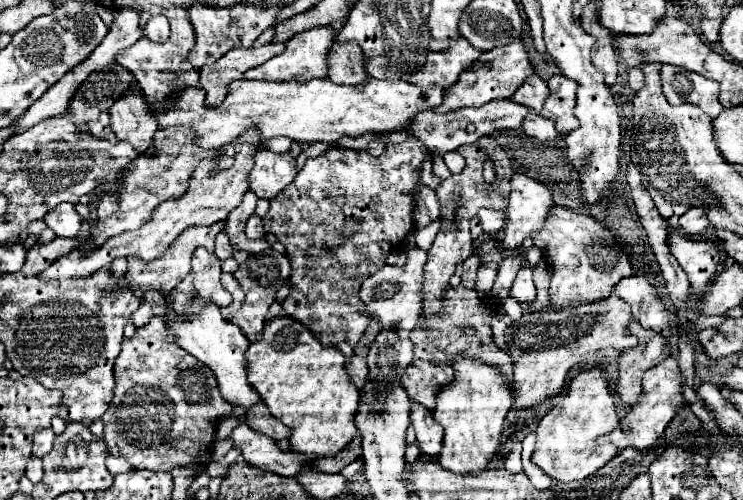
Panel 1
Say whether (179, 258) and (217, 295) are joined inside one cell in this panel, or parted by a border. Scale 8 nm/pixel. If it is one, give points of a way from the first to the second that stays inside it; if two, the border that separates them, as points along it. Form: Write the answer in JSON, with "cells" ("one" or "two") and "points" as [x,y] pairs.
{"cells":"two","points":[[169,295],[190,273],[192,256],[198,248],[205,248],[208,253],[214,253]]}

